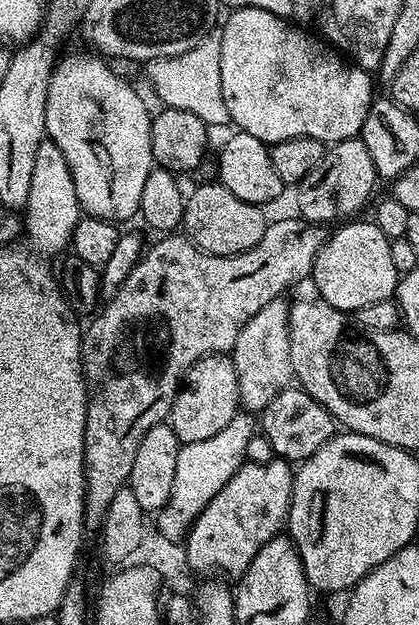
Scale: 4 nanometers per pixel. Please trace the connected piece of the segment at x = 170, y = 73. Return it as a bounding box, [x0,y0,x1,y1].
[146,35,231,127]

